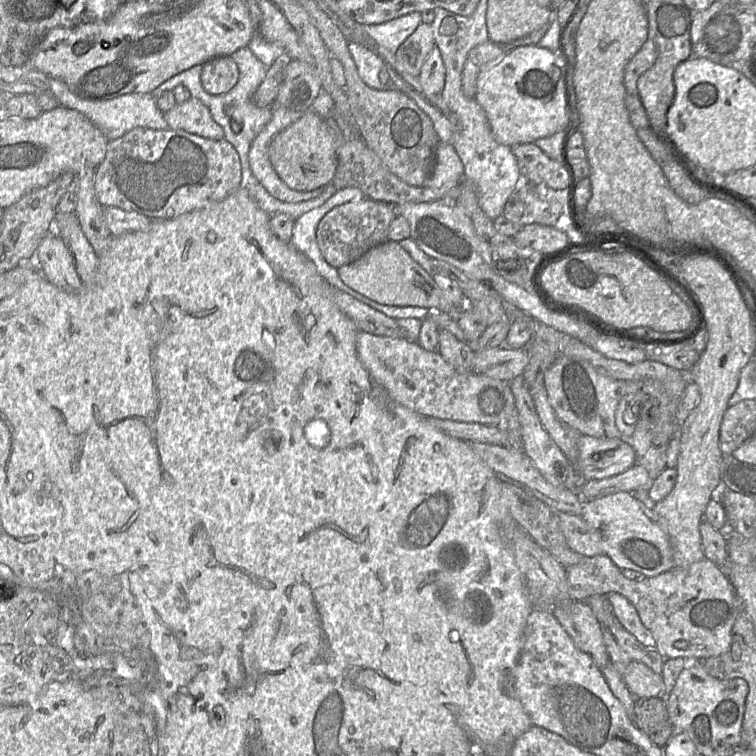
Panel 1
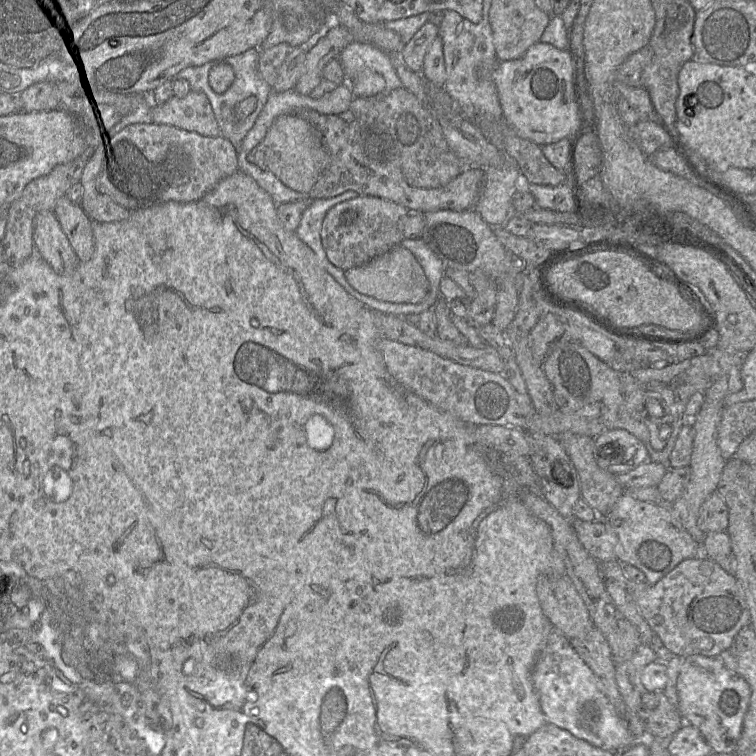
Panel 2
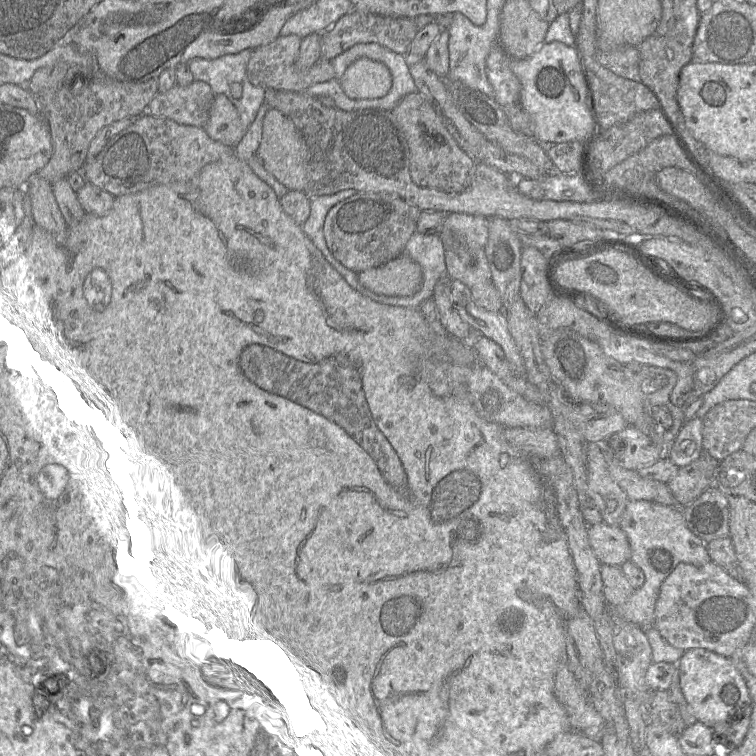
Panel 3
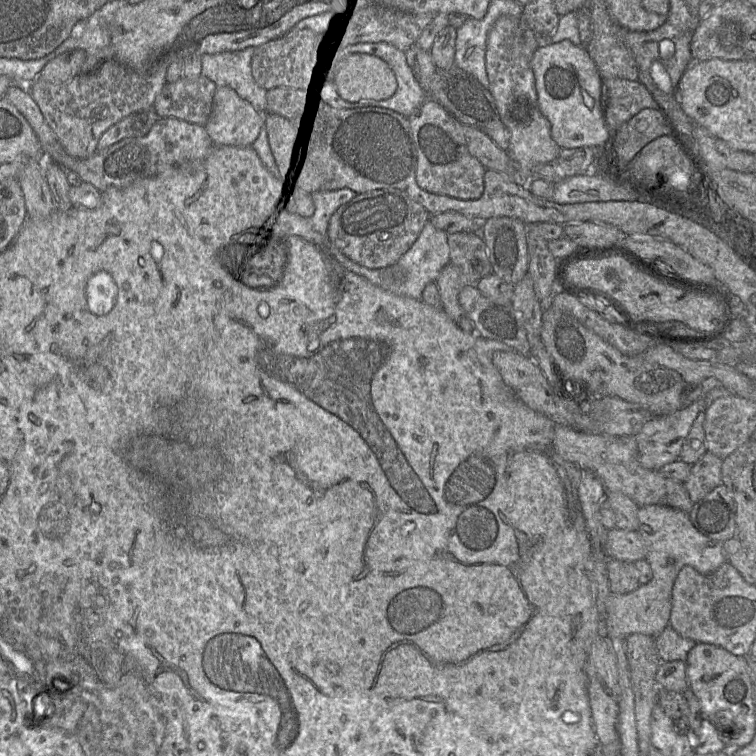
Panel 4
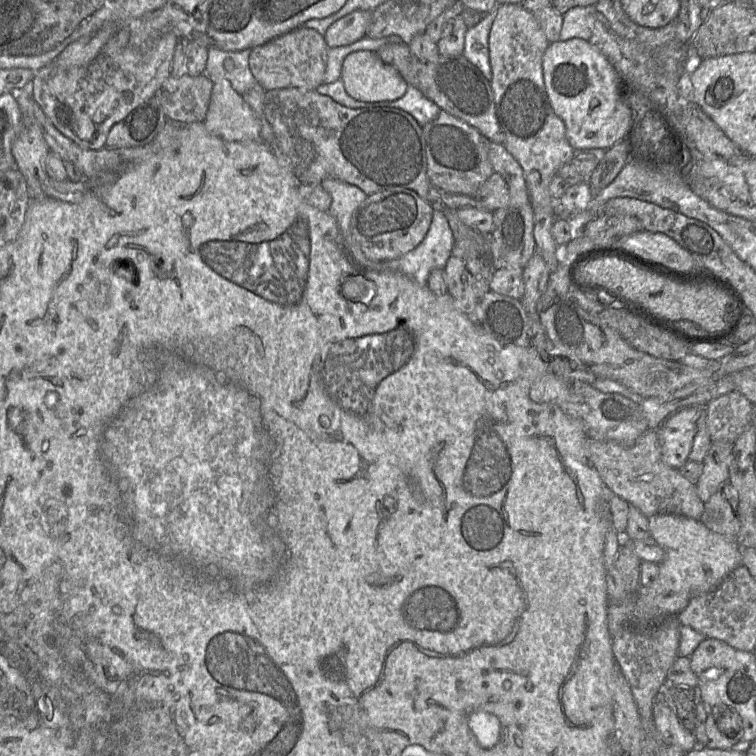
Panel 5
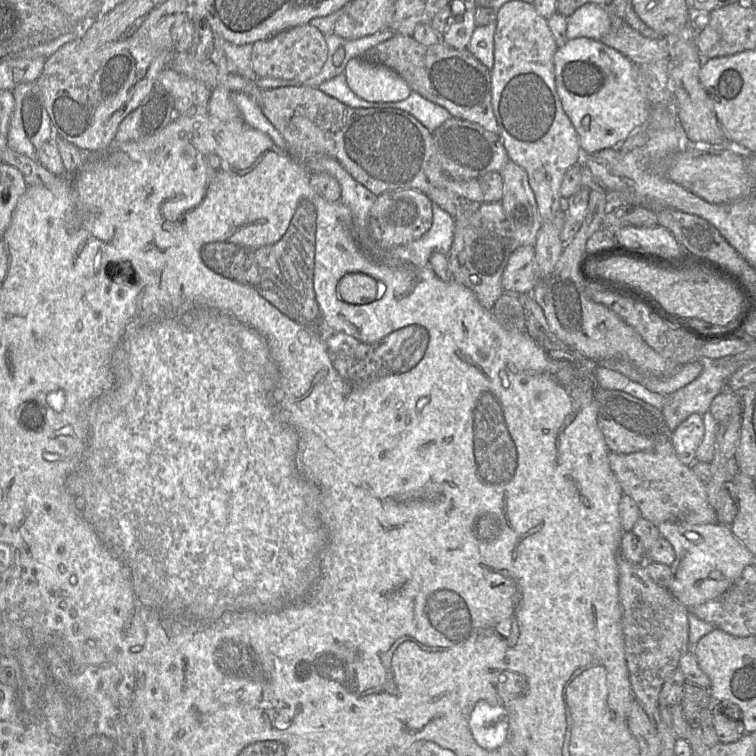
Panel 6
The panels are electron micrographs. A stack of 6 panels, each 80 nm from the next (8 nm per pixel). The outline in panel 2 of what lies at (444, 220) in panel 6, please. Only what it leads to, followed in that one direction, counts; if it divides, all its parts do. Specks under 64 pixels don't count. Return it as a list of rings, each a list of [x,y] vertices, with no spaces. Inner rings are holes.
[[[421,238],[404,239],[400,245],[410,251],[422,266],[429,281],[426,297],[431,294],[432,298],[438,299],[440,281],[445,276],[445,264]]]

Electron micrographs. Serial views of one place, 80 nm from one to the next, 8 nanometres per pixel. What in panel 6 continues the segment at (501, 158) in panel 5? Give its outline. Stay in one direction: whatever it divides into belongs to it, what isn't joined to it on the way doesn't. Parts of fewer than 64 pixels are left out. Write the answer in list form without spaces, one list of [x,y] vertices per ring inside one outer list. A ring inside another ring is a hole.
[[[509,160],[499,174],[502,176],[504,189],[501,206],[507,230],[514,241],[514,250],[521,246],[534,245],[543,222],[527,173]]]

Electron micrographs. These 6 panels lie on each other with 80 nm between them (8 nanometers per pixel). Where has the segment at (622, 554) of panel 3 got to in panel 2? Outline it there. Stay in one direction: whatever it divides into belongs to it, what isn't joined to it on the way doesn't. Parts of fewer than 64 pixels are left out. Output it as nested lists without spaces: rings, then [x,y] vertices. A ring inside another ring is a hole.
[[[603,520],[585,522],[572,521],[572,527],[585,550],[597,561],[616,561],[615,547],[617,535],[610,525]]]

